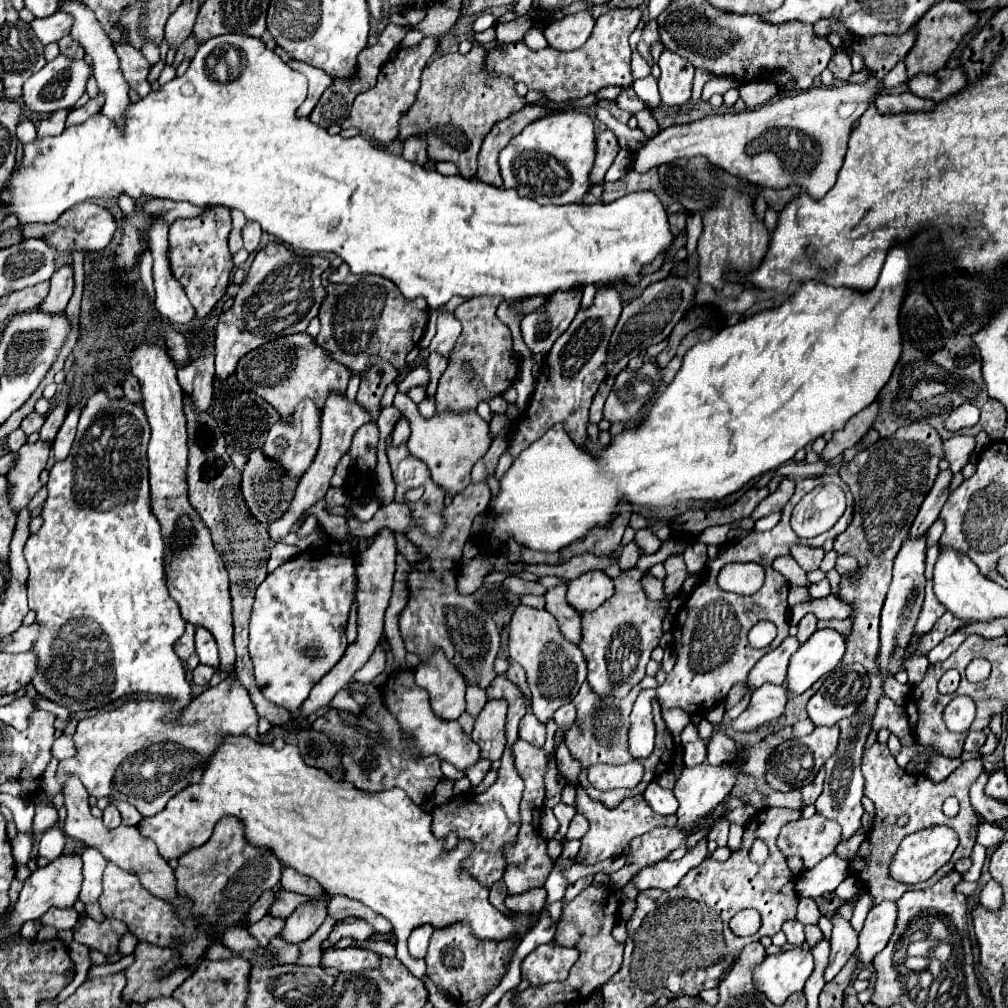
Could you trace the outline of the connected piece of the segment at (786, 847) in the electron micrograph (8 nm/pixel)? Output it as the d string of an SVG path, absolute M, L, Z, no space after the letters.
M815 813L809 819L797 819L787 823L777 839L779 849L789 855L799 855L805 867L815 867L823 857L831 855L839 843L839 825Z

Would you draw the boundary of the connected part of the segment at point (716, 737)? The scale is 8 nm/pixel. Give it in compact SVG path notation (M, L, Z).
M719 729L719 731L715 731L715 733L711 735L711 739L707 741L707 763L711 763L711 765L723 763L723 761L729 759L729 755L731 755L735 749L737 749L737 747L735 747L735 741Z

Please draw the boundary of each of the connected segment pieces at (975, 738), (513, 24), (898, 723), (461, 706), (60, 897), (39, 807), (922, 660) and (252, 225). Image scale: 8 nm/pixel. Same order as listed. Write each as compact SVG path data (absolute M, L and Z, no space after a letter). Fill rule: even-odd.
M971 731L969 735L967 735L967 741L965 741L965 745L963 745L963 751L965 753L971 753L971 751L977 751L983 743L985 743L985 733L975 733L975 731Z
M525 15L525 17L517 17L509 23L497 23L495 25L495 31L497 31L497 41L499 43L515 43L515 41L521 41L525 31L531 27L531 17Z
M887 697L879 699L877 711L875 711L873 721L871 721L871 731L879 731L879 727L891 729L899 737L903 747L913 747L915 745L915 737L911 737L911 729L907 725L907 717Z
M431 653L431 661L417 667L415 683L429 691L431 709L441 719L451 721L465 711L463 675L447 661L447 657L443 657L443 653Z
M63 853L61 857L57 857L49 865L37 867L25 879L25 885L23 885L23 889L19 893L19 899L17 899L17 903L13 905L13 909L9 913L9 923L7 923L9 933L19 933L19 929L21 929L21 925L25 921L39 919L49 907L59 907L59 909L73 907L75 901L79 899L81 881L83 881L83 861L81 861L81 853Z
M45 801L35 803L35 819L33 819L33 835L35 837L39 837L47 829L55 827L57 821L59 821L59 815L53 805L47 805Z
M913 657L913 659L909 659L905 663L905 671L909 673L907 685L915 687L919 683L919 679L923 679L923 673L927 673L927 667L929 667L927 657Z
M247 221L247 225L241 231L243 235L243 243L247 251L255 251L259 245L259 237L261 237L261 227L255 221Z

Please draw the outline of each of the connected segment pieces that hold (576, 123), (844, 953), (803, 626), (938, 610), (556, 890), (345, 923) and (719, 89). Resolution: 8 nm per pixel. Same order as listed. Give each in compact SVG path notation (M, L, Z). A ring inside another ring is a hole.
M565 109L527 125L499 155L503 185L517 189L541 205L579 203L589 189L589 173L595 163L595 125L587 113Z
M835 913L831 921L833 921L831 957L825 969L825 981L831 981L839 973L839 969L849 961L851 953L855 953L857 949L857 931L851 927L851 923L845 921L839 913Z
M807 615L807 617L803 617L801 621L799 621L799 625L797 625L797 629L799 629L799 633L797 633L797 639L801 641L801 643L805 643L815 631L817 631L817 617L815 615Z
M927 581L927 587L925 587L925 601L923 601L923 609L919 613L919 621L915 625L915 629L919 633L927 633L933 623L945 613L945 607L937 601L935 593L933 593L933 581Z
M551 871L551 875L549 875L547 881L545 881L545 890L547 892L545 905L549 905L556 902L557 899L561 899L563 891L567 889L567 885L569 885L569 883L563 879L561 871Z
M348 917L340 922L337 922L327 940L336 943L343 937L352 937L358 941L366 941L374 936L373 929L367 924L367 922L358 917Z
M714 77L705 84L701 98L706 101L714 94L724 95L729 89L739 88L743 84L743 81L737 81L733 77Z

